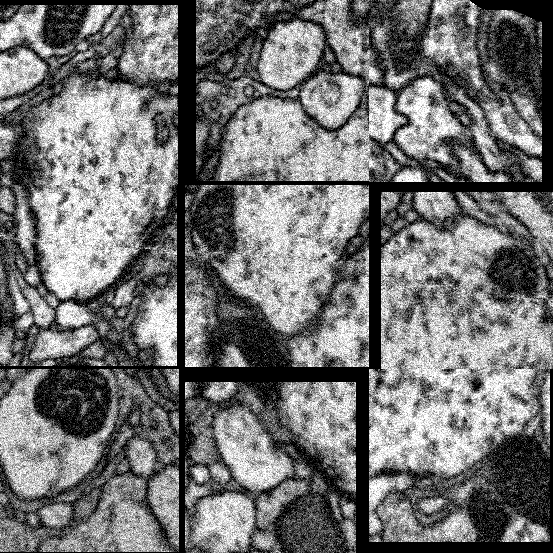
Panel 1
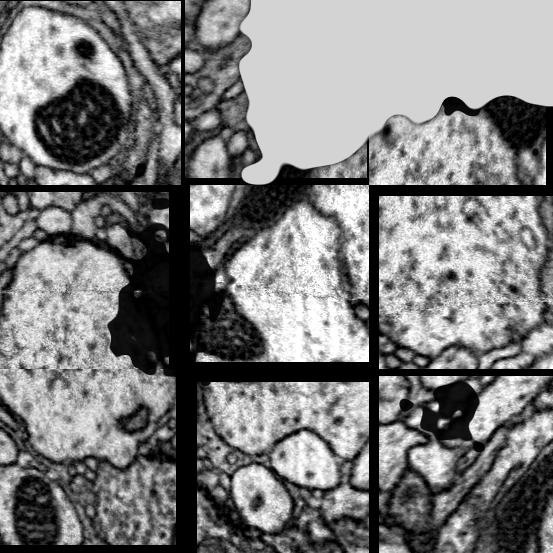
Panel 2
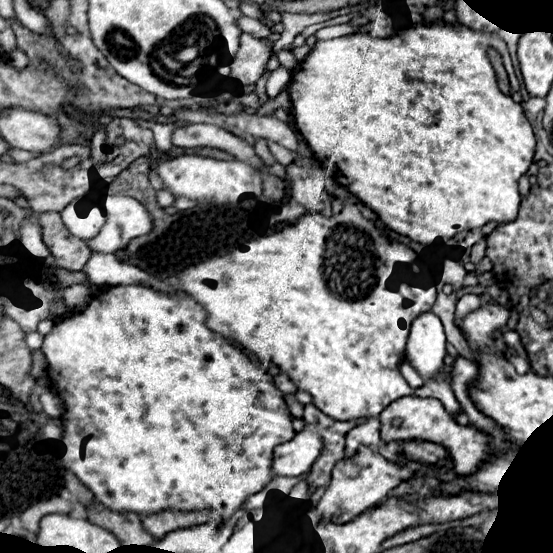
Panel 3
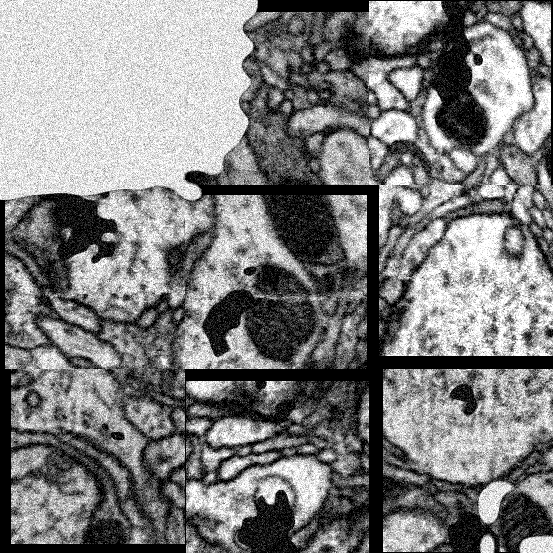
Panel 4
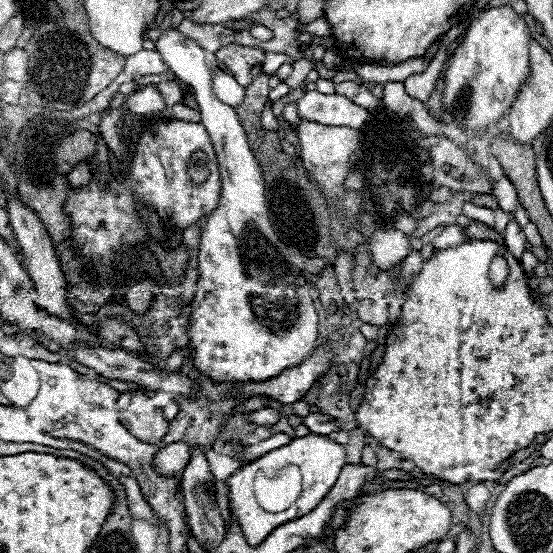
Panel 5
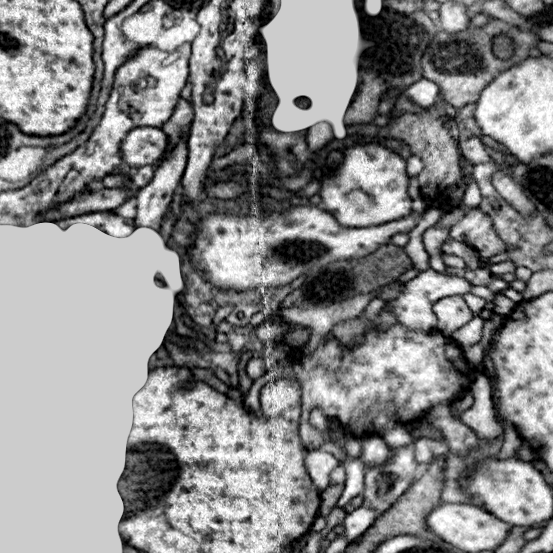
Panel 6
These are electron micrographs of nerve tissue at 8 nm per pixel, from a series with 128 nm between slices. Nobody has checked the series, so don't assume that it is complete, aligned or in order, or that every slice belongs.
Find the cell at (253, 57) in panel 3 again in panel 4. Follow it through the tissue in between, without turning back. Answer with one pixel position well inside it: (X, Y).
(466, 161)

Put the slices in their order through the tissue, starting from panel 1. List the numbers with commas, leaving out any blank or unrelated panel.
1, 2, 3, 4, 5, 6

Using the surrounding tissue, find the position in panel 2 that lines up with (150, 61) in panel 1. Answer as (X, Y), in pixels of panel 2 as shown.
(119, 464)

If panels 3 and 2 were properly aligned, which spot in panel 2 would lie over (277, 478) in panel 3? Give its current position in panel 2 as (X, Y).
(488, 345)

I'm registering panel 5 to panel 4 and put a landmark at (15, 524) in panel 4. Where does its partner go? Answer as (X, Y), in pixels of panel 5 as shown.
(10, 529)

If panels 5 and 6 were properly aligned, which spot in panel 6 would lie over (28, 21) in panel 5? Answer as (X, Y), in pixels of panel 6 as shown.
(507, 18)

